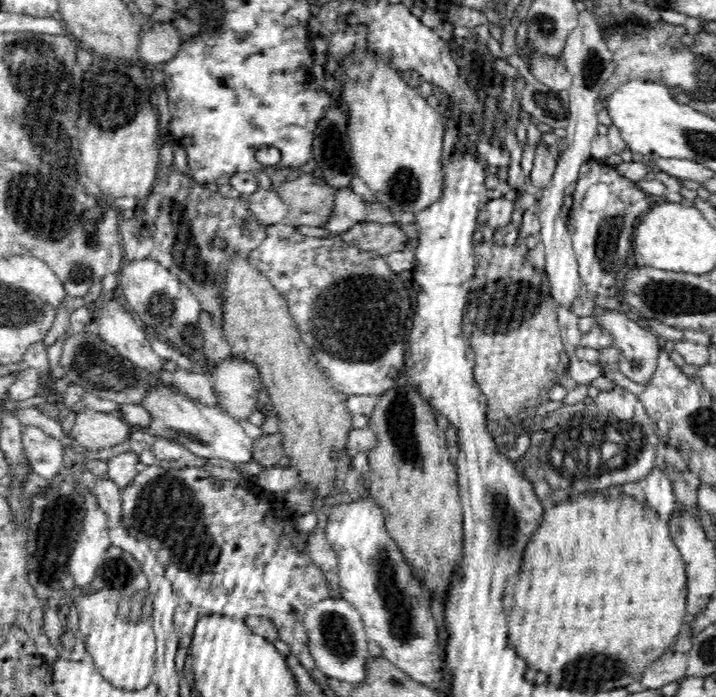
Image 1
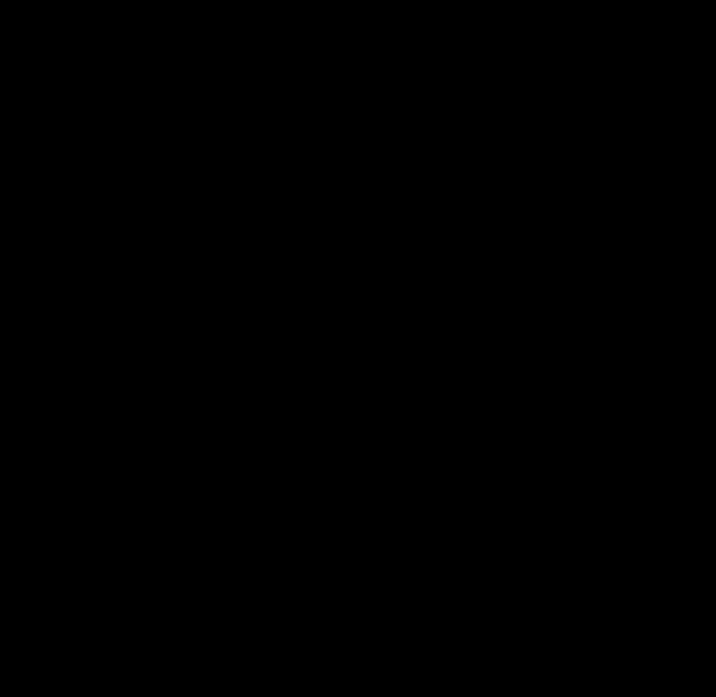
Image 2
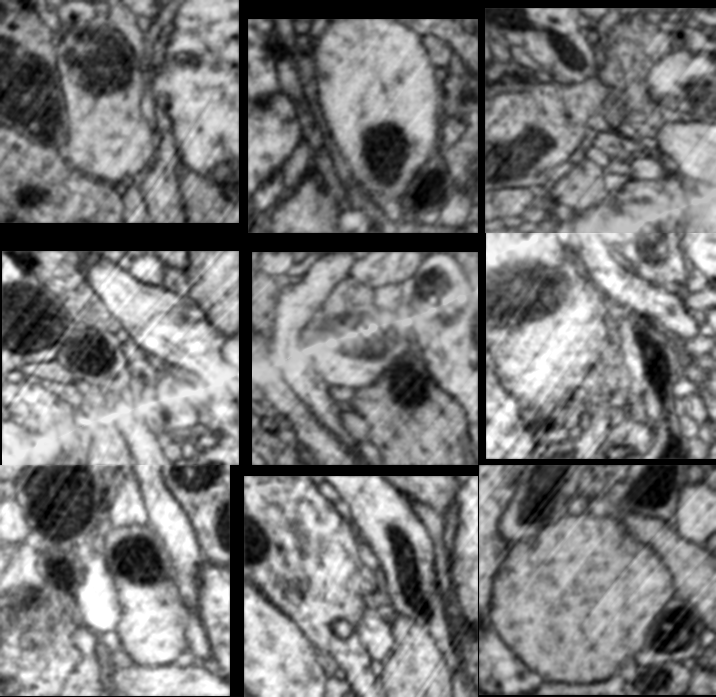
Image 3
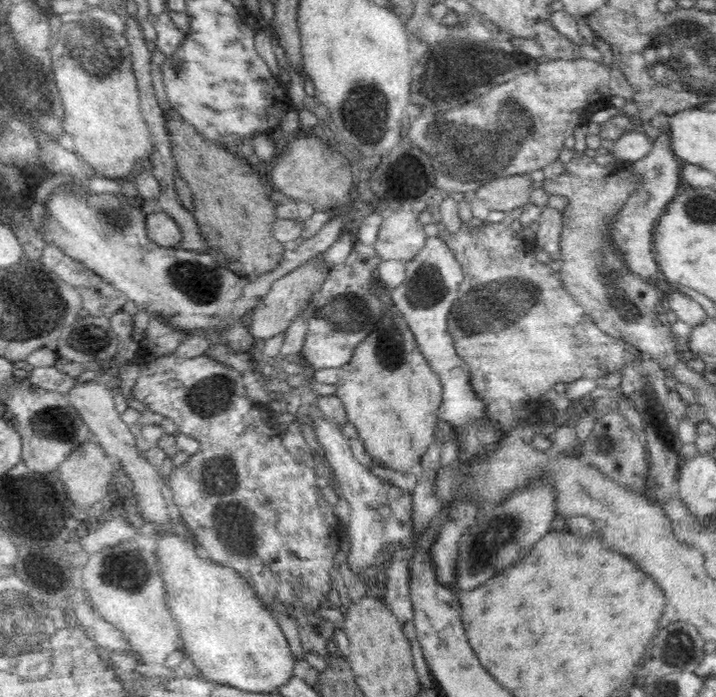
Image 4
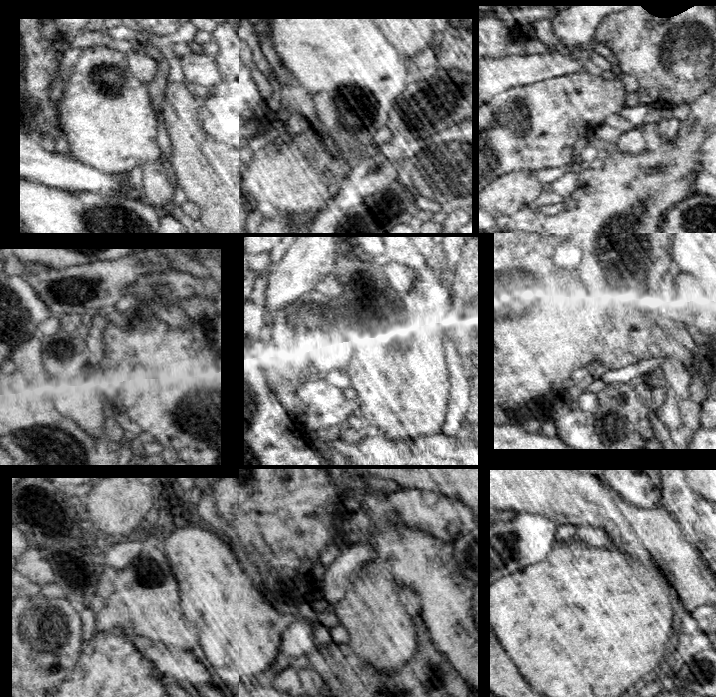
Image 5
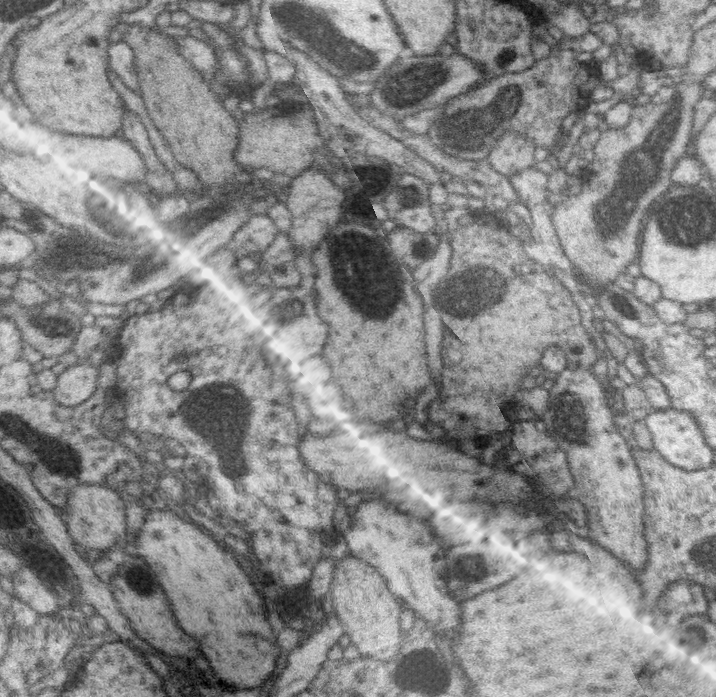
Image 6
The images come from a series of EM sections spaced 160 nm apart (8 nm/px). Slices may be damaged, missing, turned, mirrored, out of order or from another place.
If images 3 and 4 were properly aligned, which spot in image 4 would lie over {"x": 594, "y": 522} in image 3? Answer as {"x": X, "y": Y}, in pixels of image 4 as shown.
{"x": 588, "y": 527}

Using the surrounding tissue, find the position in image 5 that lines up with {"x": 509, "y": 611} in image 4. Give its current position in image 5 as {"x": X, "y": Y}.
{"x": 536, "y": 596}

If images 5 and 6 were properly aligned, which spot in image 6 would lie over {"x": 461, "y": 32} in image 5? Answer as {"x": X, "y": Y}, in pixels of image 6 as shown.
{"x": 471, "y": 1}

